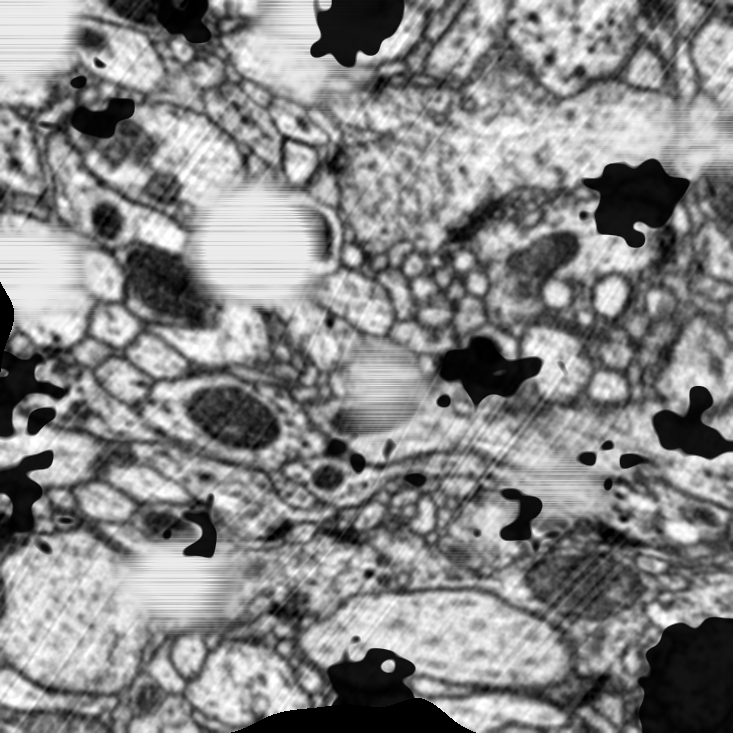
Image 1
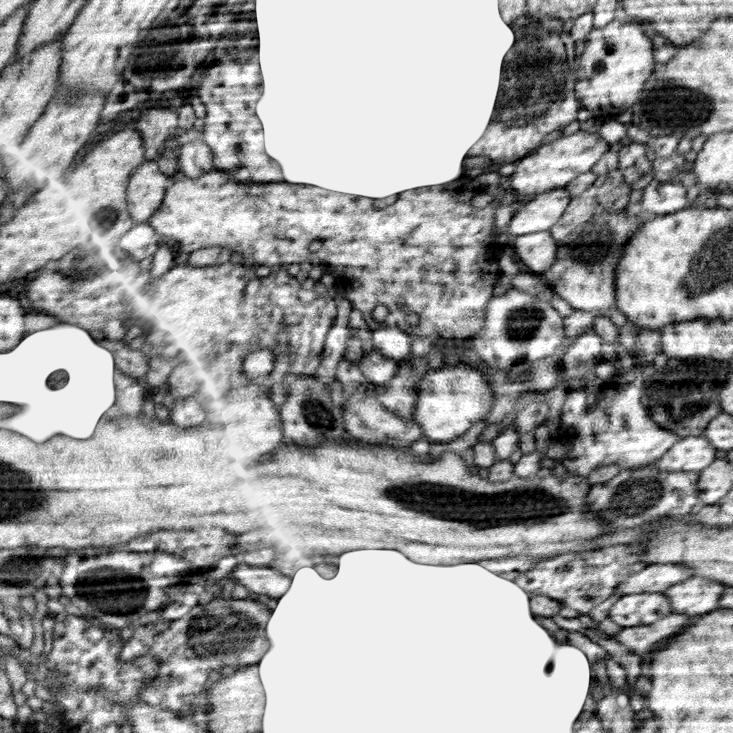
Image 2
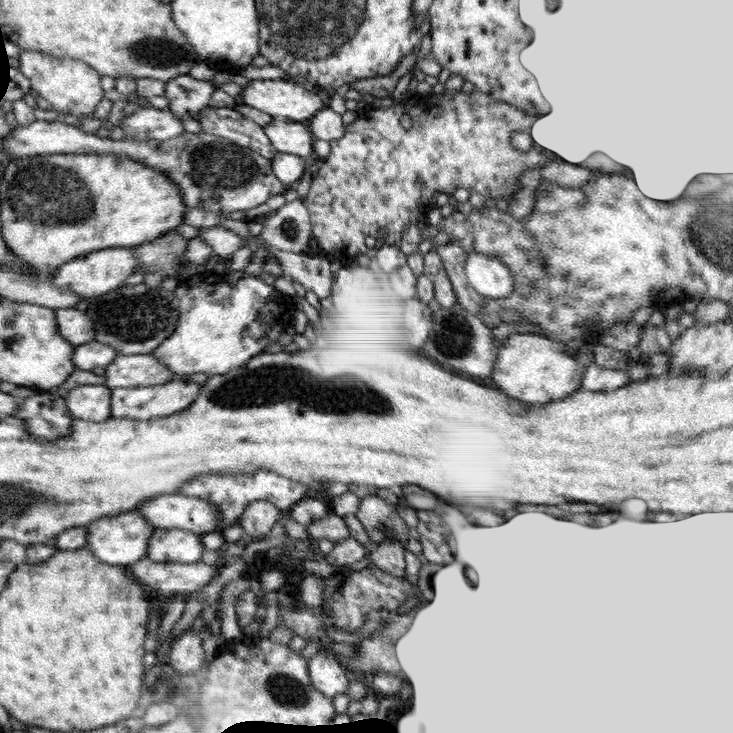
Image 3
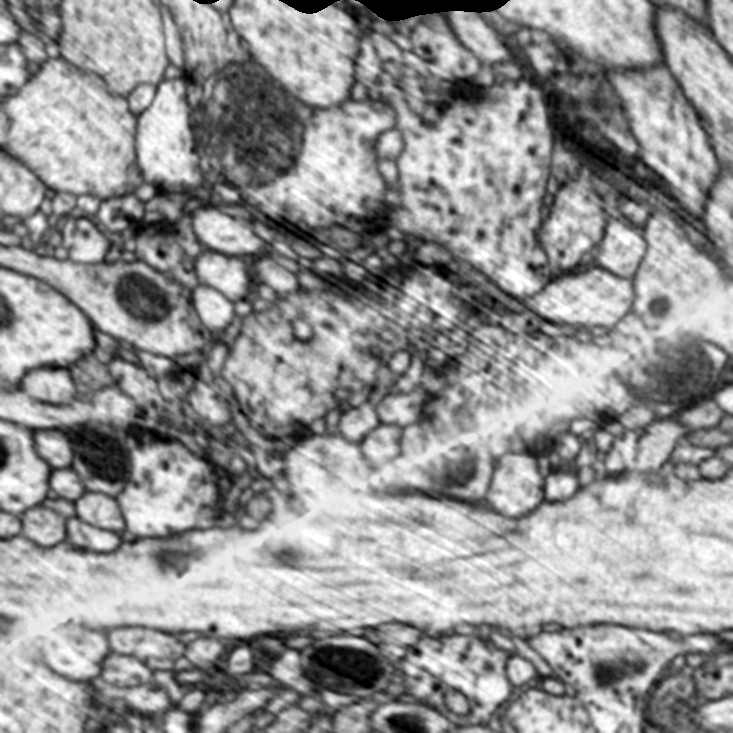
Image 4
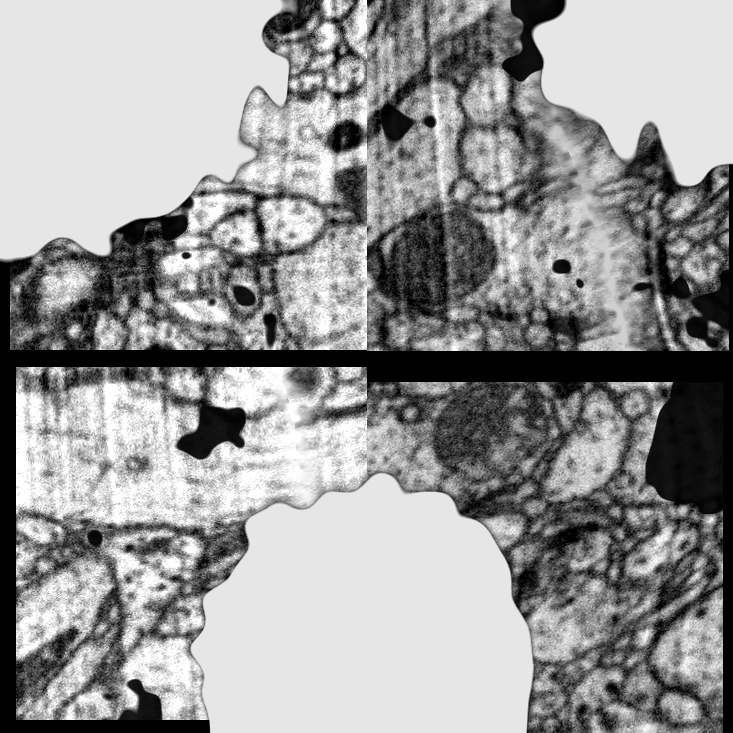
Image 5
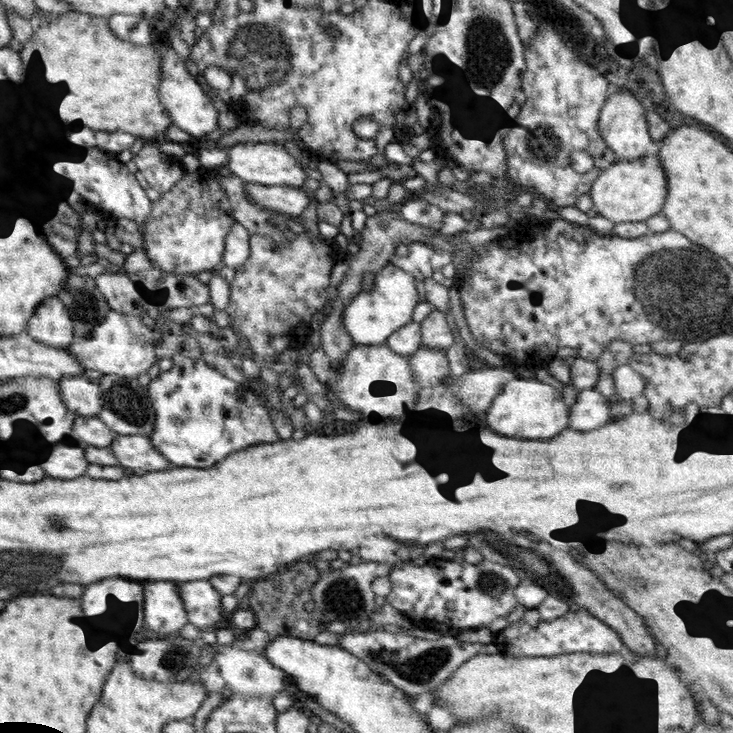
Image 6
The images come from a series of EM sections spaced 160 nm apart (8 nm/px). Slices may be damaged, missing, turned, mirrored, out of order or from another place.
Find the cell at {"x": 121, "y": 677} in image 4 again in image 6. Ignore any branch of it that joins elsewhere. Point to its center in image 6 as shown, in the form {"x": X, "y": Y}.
{"x": 166, "y": 611}

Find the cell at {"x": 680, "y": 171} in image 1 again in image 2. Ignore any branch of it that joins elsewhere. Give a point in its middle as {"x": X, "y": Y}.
{"x": 144, "y": 244}

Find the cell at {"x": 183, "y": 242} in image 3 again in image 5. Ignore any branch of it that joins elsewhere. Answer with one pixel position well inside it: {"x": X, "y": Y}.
{"x": 639, "y": 689}

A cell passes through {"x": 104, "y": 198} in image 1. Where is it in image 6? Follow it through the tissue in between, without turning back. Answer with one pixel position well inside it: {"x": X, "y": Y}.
{"x": 52, "y": 326}

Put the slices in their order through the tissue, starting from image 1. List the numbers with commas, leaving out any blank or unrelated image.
1, 2, 3, 4, 5, 6

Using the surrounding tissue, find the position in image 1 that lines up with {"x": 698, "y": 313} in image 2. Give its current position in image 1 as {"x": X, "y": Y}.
{"x": 150, "y": 204}

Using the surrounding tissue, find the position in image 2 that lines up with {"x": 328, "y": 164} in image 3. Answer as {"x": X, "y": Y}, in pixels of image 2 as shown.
{"x": 477, "y": 246}

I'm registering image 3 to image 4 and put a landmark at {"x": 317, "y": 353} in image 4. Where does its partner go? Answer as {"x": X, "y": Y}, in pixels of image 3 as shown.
{"x": 367, "y": 192}

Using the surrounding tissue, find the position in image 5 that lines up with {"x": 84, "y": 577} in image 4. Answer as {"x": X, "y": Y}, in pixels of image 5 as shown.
{"x": 299, "y": 127}

